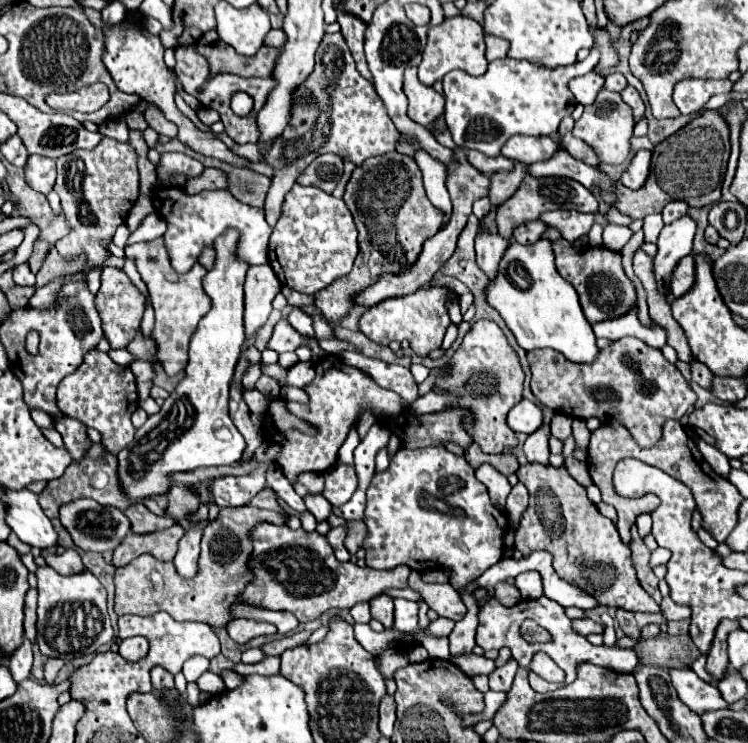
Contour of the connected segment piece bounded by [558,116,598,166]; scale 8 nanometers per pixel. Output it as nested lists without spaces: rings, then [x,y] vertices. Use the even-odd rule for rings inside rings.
[[[568,116],[568,118],[564,118],[564,120],[560,122],[558,134],[560,134],[560,140],[562,140],[564,150],[568,150],[568,152],[570,152],[570,154],[572,154],[576,160],[582,160],[582,162],[586,162],[586,164],[598,166],[594,150],[592,150],[592,148],[590,148],[586,142],[582,142],[582,140],[574,138],[572,135],[573,127],[574,120],[572,120],[572,116]]]

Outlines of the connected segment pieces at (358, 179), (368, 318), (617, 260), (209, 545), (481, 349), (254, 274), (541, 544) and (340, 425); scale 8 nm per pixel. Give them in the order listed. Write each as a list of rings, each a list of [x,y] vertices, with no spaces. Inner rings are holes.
[[[400,152],[368,158],[364,166],[358,166],[346,186],[344,202],[358,228],[360,252],[350,274],[314,294],[316,306],[332,322],[342,320],[354,308],[354,296],[372,286],[382,274],[400,274],[414,266],[422,252],[422,244],[440,230],[444,220],[444,212],[438,210],[424,192],[420,168],[410,156]]]
[[[430,286],[420,288],[414,294],[408,294],[404,298],[390,298],[380,302],[378,306],[372,306],[362,318],[360,318],[360,330],[378,344],[390,344],[392,340],[408,340],[410,348],[418,356],[428,356],[432,350],[442,346],[446,328],[450,324],[448,310],[444,306],[446,300],[446,288],[444,286]]]
[[[564,238],[554,242],[554,256],[556,256],[556,270],[562,278],[566,278],[578,292],[584,316],[590,324],[600,322],[604,318],[616,318],[616,314],[624,314],[632,302],[636,302],[634,284],[622,270],[622,256],[608,248],[586,248],[578,252],[572,248],[570,242]]]
[[[252,506],[242,508],[222,508],[218,518],[212,520],[204,528],[202,536],[202,570],[196,578],[184,580],[176,574],[172,562],[160,562],[148,554],[132,560],[130,564],[116,570],[116,614],[136,614],[136,616],[150,616],[154,612],[168,612],[174,620],[200,620],[210,626],[226,626],[232,618],[228,608],[236,602],[238,592],[250,580],[248,574],[248,554],[252,544],[248,542],[248,530],[256,526],[256,522],[286,522],[280,514],[272,510],[258,510]]]
[[[476,320],[470,332],[464,336],[460,348],[454,352],[450,370],[452,376],[438,378],[434,390],[460,390],[460,398],[464,398],[460,406],[472,410],[468,430],[472,430],[472,438],[482,452],[498,454],[506,446],[516,446],[516,436],[506,424],[506,414],[522,400],[524,372],[504,332],[492,320]]]
[[[250,266],[244,284],[244,328],[246,340],[256,336],[272,312],[272,300],[278,294],[280,282],[272,266]]]
[[[528,462],[520,466],[516,474],[530,492],[530,504],[522,514],[514,538],[516,550],[520,550],[522,556],[536,550],[550,552],[552,568],[558,576],[590,594],[598,606],[614,606],[630,612],[660,612],[660,606],[640,586],[630,562],[630,548],[622,544],[614,522],[598,512],[586,488],[578,484],[564,466],[552,468]]]
[[[334,354],[326,356],[322,362],[316,364],[316,378],[310,386],[306,386],[306,392],[310,394],[310,404],[288,402],[288,408],[298,418],[304,418],[306,422],[318,426],[320,432],[316,436],[306,436],[300,432],[284,434],[286,442],[282,442],[282,454],[278,458],[278,466],[284,470],[290,482],[294,482],[300,472],[326,472],[336,464],[338,448],[344,444],[358,412],[370,410],[377,418],[392,418],[404,406],[408,406],[408,402],[404,402],[396,392],[380,388],[362,370],[346,366],[342,358]]]

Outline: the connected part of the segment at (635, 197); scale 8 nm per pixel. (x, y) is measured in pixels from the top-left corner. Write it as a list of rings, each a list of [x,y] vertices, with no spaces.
[[[722,110],[702,112],[698,118],[690,120],[690,124],[684,126],[680,132],[658,144],[652,154],[652,170],[648,182],[640,190],[630,190],[622,184],[616,186],[616,208],[632,218],[644,218],[648,214],[662,212],[662,208],[672,200],[684,200],[696,208],[718,202],[722,178],[730,156],[728,126],[720,112]]]

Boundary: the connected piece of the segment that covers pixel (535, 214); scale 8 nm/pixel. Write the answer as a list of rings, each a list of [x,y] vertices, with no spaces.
[[[526,176],[524,182],[520,184],[520,188],[516,190],[516,194],[498,208],[498,218],[496,218],[498,234],[506,240],[512,240],[516,226],[520,226],[524,222],[530,222],[530,220],[536,220],[536,218],[540,218],[540,214],[544,214],[548,210],[560,210],[560,208],[580,210],[580,212],[596,212],[598,210],[598,200],[594,198],[594,194],[588,188],[584,188],[576,180]]]

